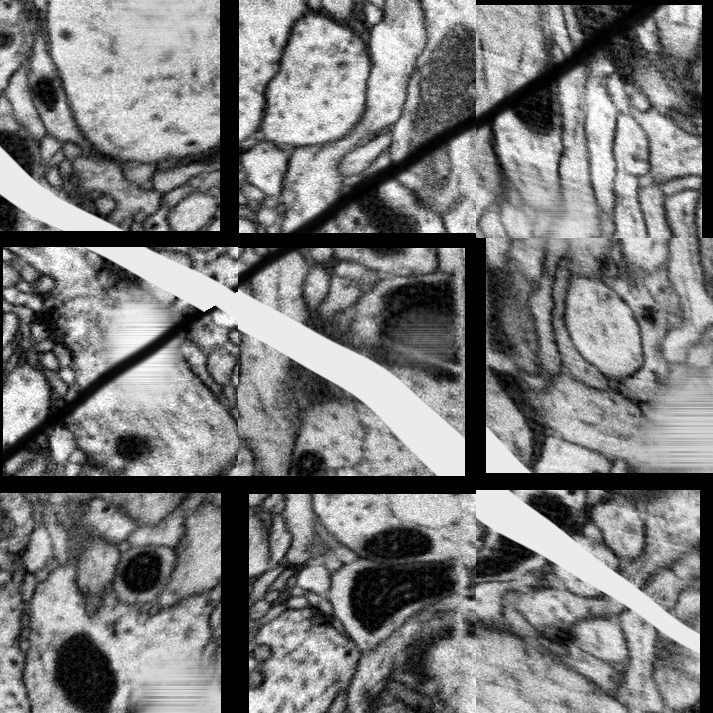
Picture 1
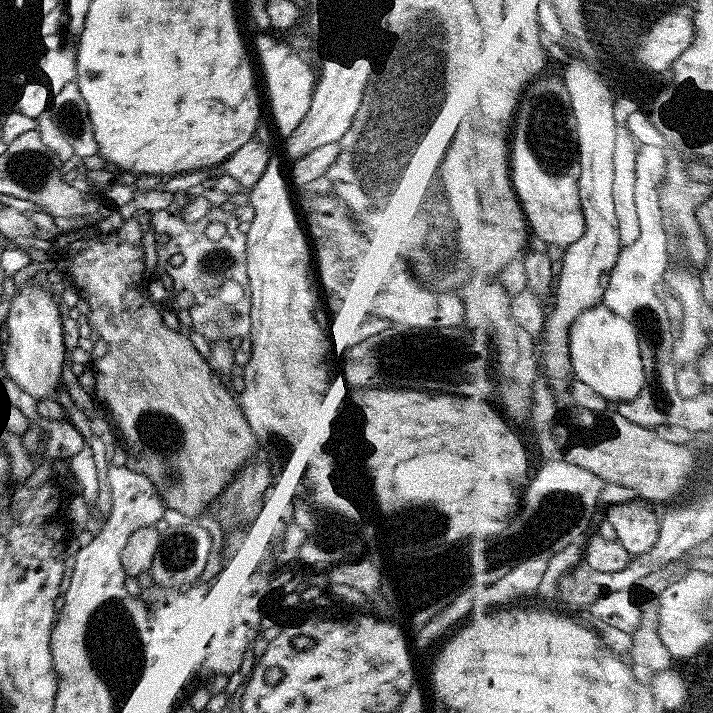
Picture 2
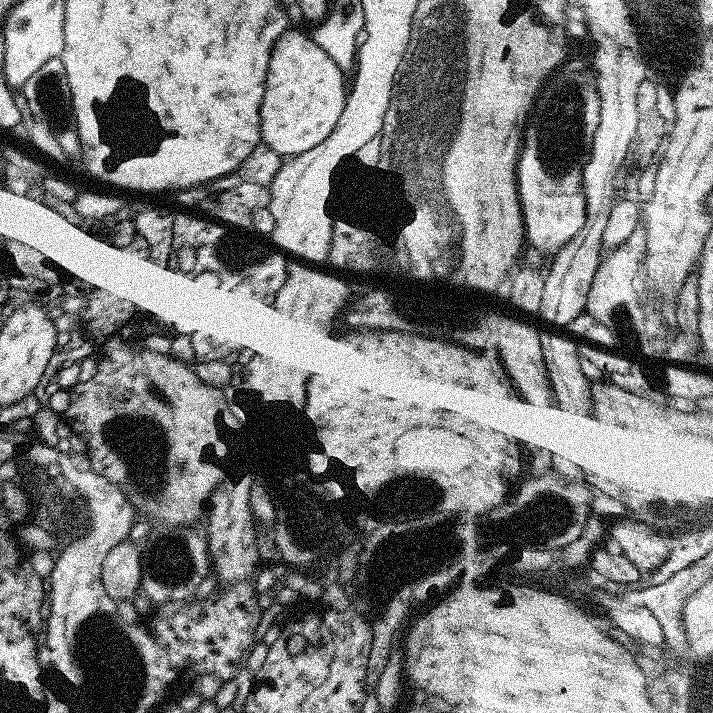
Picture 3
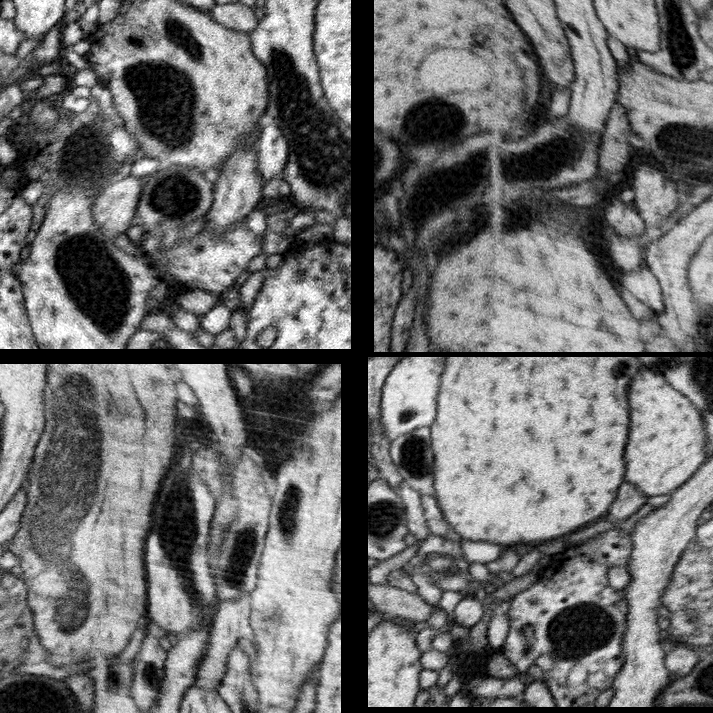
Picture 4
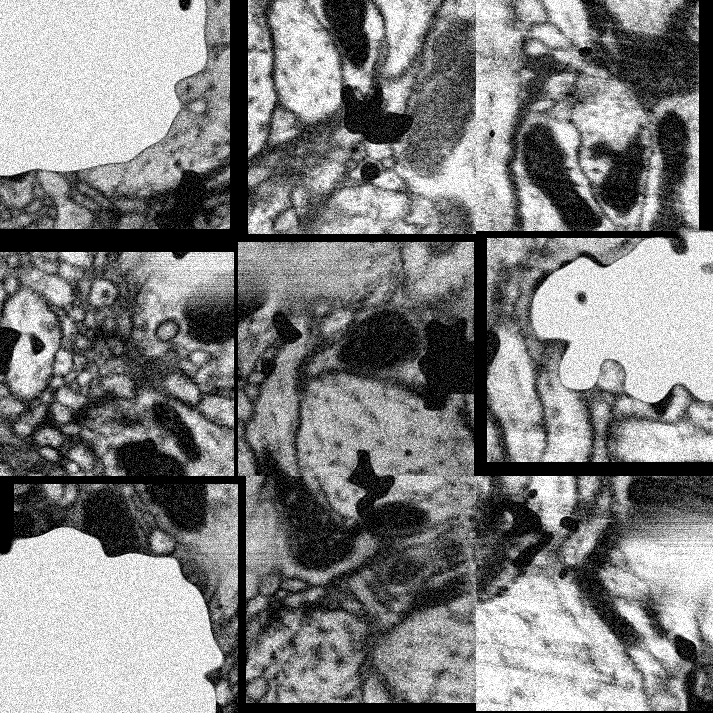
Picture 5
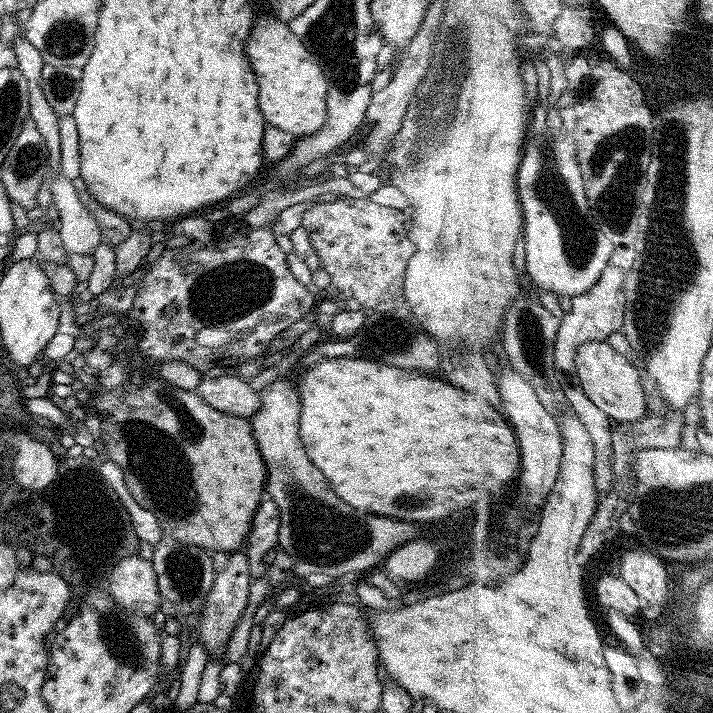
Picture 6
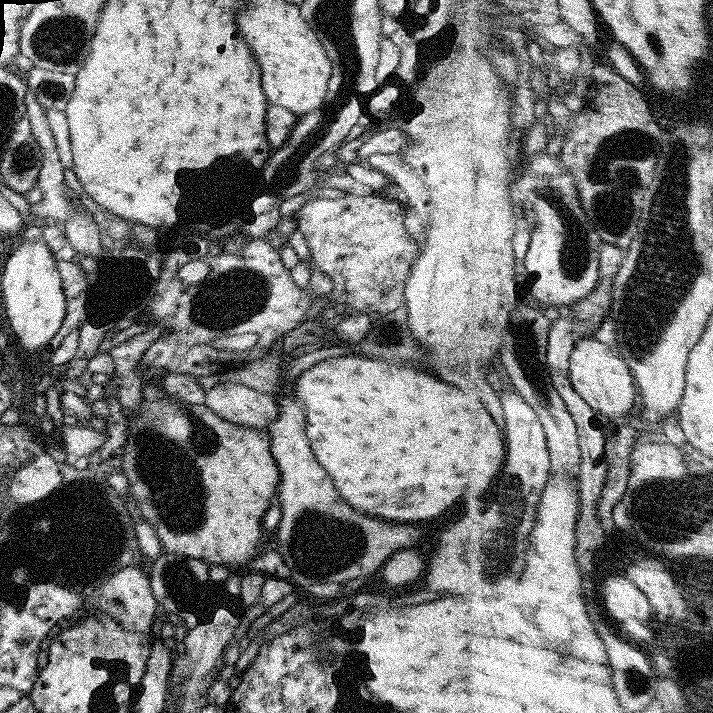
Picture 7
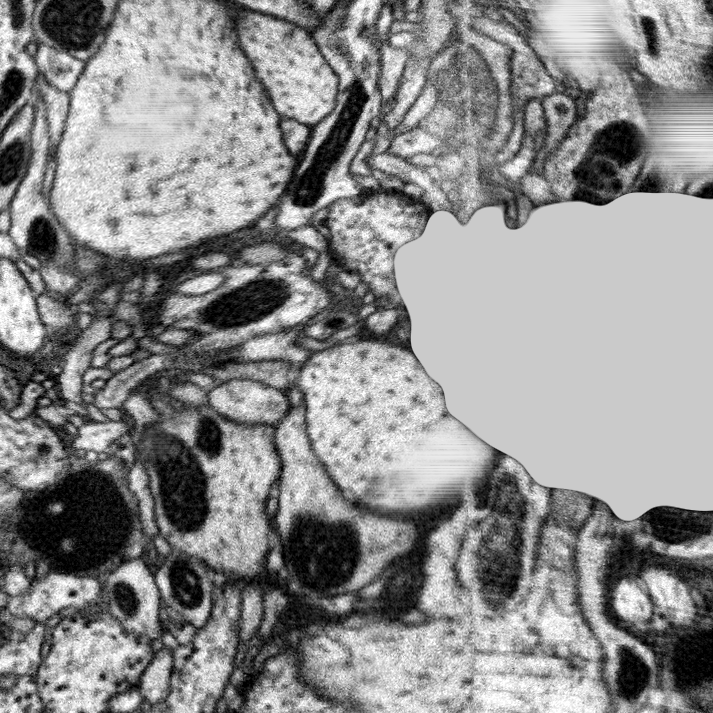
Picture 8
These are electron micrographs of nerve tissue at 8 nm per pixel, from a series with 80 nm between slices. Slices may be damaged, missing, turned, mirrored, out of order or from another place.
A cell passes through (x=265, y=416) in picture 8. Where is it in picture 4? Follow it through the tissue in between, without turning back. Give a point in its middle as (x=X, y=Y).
(x=234, y=16)

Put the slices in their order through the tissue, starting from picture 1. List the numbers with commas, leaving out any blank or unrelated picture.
1, 2, 3, 4, 5, 6, 7, 8

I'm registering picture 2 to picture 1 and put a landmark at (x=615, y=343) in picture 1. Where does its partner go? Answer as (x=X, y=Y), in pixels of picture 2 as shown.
(x=616, y=360)

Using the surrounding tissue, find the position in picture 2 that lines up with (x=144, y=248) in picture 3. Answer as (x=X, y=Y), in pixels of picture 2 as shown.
(x=126, y=255)

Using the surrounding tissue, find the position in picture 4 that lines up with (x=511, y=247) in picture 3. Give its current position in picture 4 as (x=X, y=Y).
(x=134, y=606)

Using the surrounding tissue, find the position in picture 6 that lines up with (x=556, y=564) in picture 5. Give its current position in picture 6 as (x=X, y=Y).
(x=560, y=560)

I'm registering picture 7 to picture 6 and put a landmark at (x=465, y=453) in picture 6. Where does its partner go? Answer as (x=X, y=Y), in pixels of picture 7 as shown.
(x=456, y=450)

